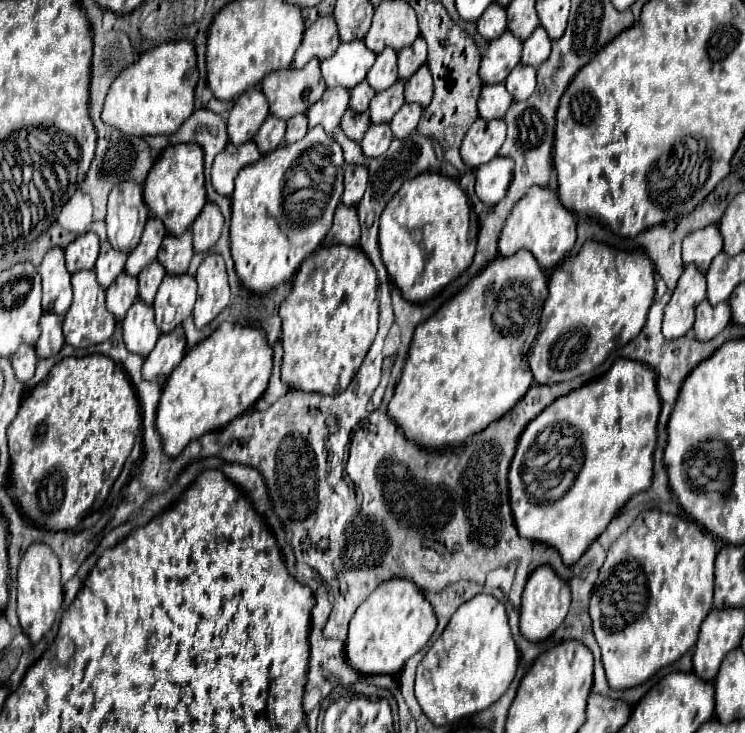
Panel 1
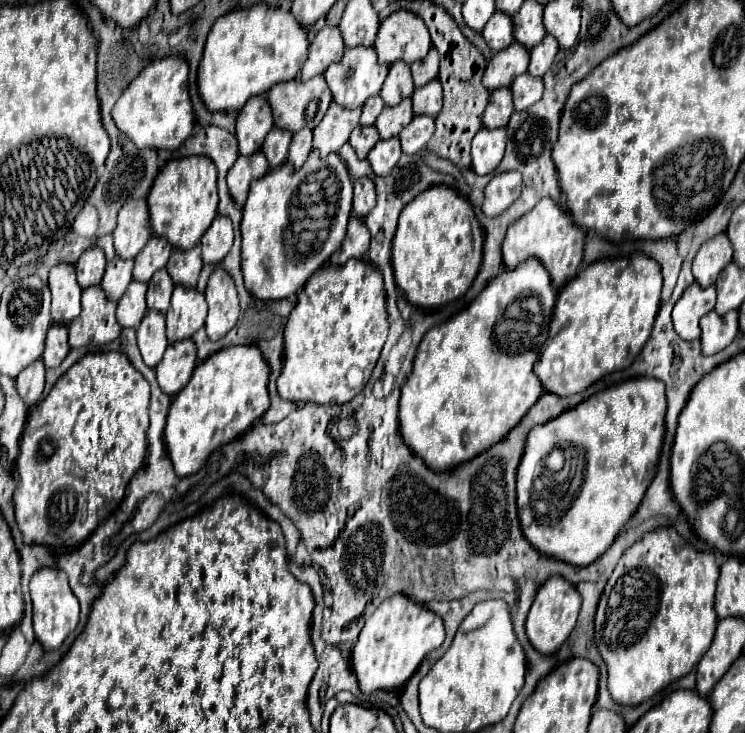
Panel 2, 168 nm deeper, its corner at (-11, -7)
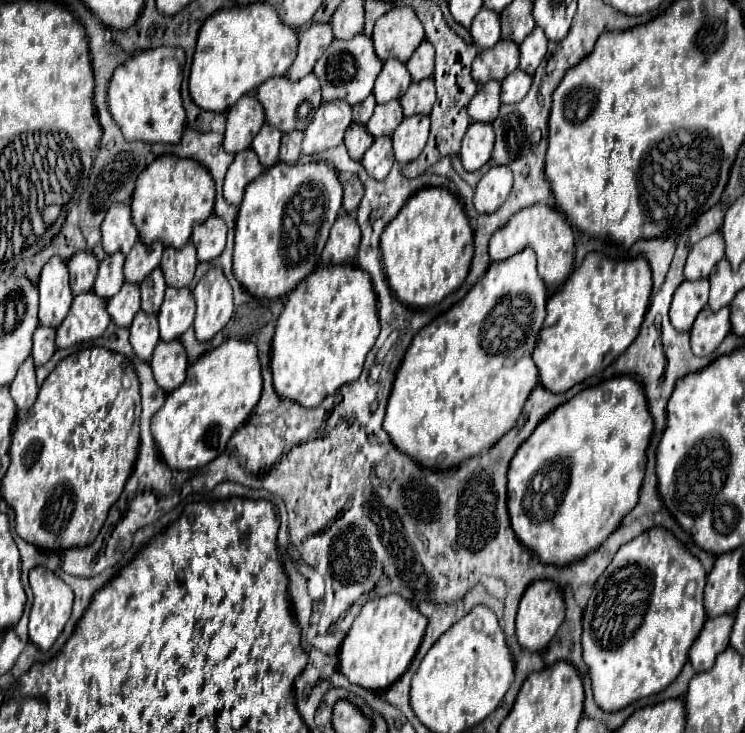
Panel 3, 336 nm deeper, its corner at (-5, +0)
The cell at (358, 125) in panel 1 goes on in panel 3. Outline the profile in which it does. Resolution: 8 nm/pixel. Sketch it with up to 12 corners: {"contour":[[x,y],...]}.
{"contour":[[352,123],[344,145],[356,161],[372,145],[374,137],[362,123]]}

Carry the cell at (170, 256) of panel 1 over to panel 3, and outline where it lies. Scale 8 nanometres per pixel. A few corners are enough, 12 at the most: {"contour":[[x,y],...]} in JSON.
{"contour":[[166,247],[160,267],[170,287],[188,287],[198,263],[196,247]]}

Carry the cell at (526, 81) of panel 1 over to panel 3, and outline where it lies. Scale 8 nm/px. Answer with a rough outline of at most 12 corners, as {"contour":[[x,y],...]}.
{"contour":[[516,69],[502,81],[502,103],[520,103],[530,75]]}

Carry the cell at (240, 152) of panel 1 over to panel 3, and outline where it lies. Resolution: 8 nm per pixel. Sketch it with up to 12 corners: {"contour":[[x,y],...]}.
{"contour":[[252,149],[240,151],[224,179],[224,199],[240,205],[264,171]]}

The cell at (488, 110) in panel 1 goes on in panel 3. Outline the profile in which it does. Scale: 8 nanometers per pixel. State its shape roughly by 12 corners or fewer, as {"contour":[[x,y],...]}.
{"contour":[[484,83],[470,101],[472,121],[492,123],[500,111],[500,83]]}

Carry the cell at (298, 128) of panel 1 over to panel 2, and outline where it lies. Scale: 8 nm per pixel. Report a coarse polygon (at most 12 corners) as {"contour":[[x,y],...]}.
{"contour":[[312,130],[294,132],[290,164],[298,170],[312,150]]}

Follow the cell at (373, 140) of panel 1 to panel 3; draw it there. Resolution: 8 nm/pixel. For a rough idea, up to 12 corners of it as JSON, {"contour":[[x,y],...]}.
{"contour":[[390,137],[374,139],[362,165],[374,179],[392,169]]}

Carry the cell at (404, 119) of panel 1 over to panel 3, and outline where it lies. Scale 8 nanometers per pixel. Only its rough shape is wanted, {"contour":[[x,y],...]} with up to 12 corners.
{"contour":[[428,115],[404,117],[392,133],[402,165],[422,153],[430,129]]}

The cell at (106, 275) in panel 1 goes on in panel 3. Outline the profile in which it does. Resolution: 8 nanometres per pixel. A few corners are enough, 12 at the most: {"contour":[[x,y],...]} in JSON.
{"contour":[[124,255],[104,257],[94,293],[114,297],[124,283]]}

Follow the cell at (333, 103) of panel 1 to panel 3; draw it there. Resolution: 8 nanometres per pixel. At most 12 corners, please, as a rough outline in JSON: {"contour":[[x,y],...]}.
{"contour":[[346,101],[322,103],[302,153],[338,147],[352,123]]}

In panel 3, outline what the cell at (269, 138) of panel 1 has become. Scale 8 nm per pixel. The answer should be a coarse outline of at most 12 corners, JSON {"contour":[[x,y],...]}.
{"contour":[[264,123],[252,149],[264,167],[278,163],[282,131]]}

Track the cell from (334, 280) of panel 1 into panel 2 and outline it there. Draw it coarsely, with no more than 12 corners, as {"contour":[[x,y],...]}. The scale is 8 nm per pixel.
{"contour":[[326,264],[284,330],[278,394],[344,404],[388,336],[380,270]]}

